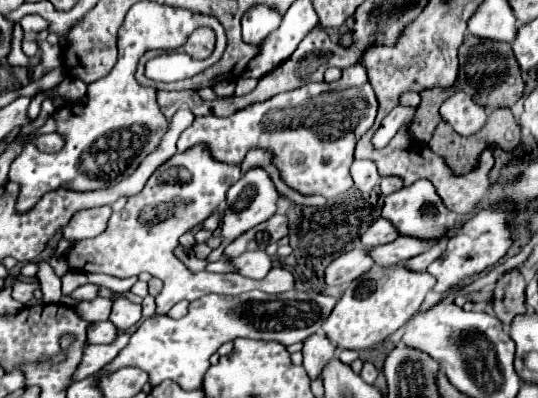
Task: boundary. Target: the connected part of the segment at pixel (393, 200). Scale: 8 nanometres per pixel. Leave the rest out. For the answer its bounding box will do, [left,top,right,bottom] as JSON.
[382,180,448,238]

